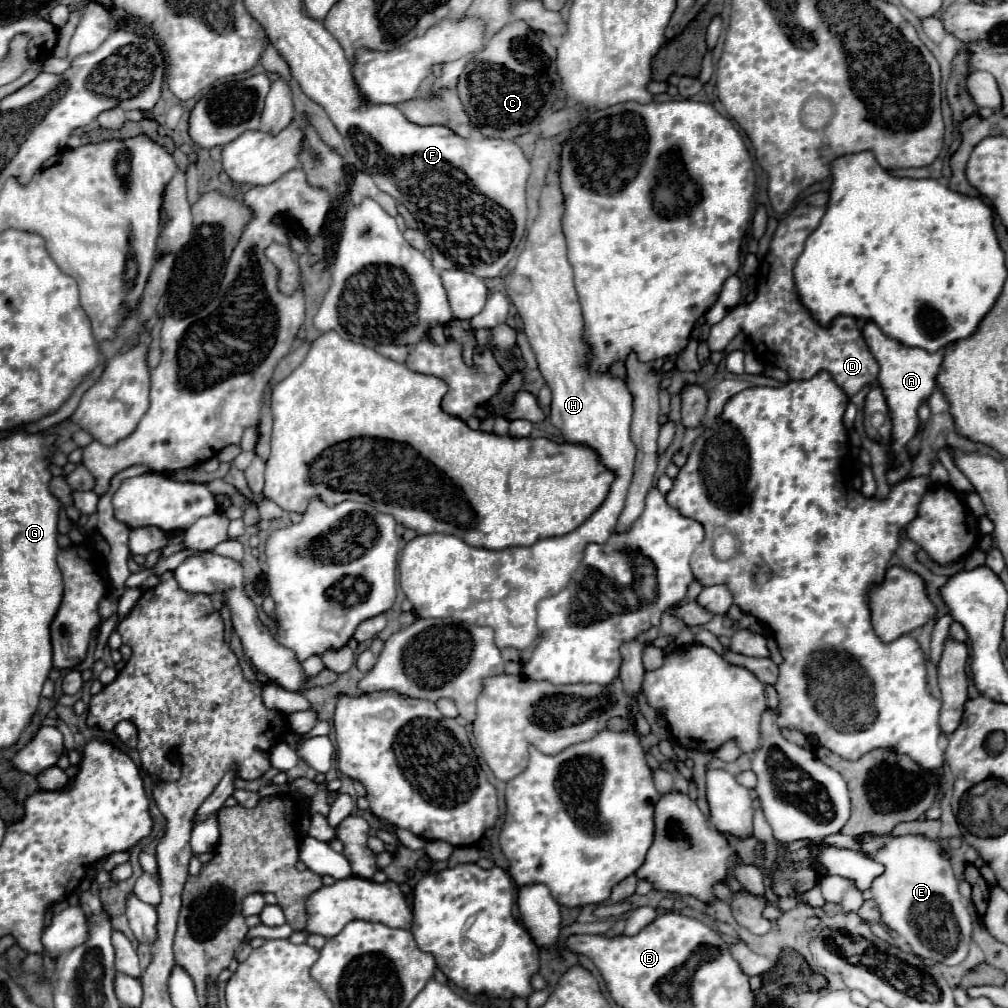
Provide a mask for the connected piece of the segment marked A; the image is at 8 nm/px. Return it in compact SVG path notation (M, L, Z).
M871 321L863 329L863 337L865 337L867 345L869 345L869 351L873 353L873 357L879 363L879 377L877 377L877 381L879 381L879 385L883 389L883 395L887 399L887 405L889 405L889 411L891 411L891 419L893 419L893 445L889 447L889 451L893 455L895 467L889 469L887 479L889 479L891 485L895 485L903 477L909 475L913 459L907 455L905 445L917 433L917 425L919 425L917 409L919 409L919 405L923 401L927 401L929 395L935 389L935 377L937 377L937 371L939 371L941 361L943 361L943 349L939 349L937 353L929 353L929 351L923 351L923 349L903 347L901 343L893 341L891 337L887 337Z

